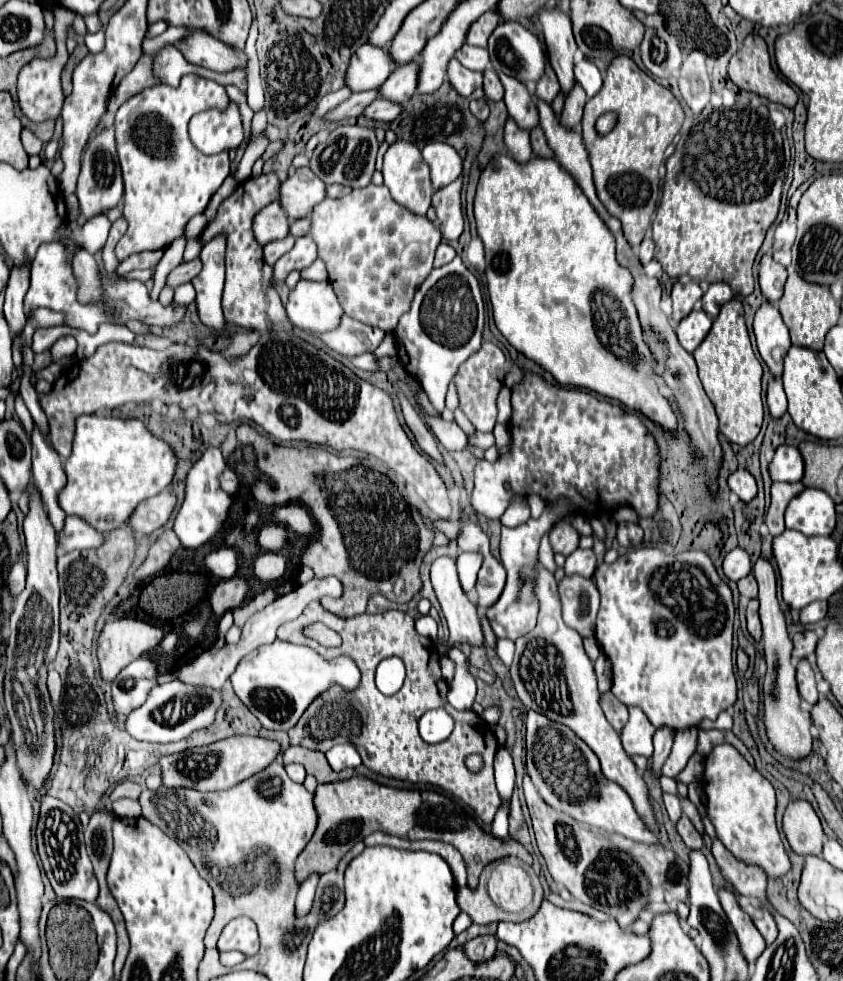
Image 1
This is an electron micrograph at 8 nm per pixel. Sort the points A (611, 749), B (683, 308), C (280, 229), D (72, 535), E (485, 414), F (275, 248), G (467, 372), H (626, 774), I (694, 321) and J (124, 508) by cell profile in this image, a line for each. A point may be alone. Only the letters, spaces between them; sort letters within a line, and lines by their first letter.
A H
B
C
D
E G
F
I
J

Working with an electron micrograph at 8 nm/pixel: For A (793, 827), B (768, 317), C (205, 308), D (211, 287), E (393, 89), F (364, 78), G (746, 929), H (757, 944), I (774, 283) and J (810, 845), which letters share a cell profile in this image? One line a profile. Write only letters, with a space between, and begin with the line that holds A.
A J
B
C D
E
F
G H
I

